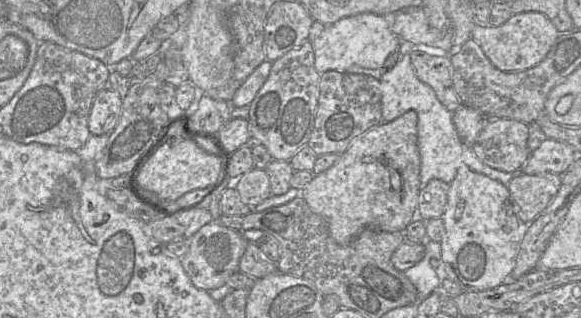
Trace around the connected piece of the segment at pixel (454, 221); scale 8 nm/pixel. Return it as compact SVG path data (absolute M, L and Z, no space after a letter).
M461 164L450 183L448 202L440 218L445 226L445 235L440 242L441 258L448 278L458 281L465 290L492 289L510 279L527 225L515 214L515 205L506 185Z

